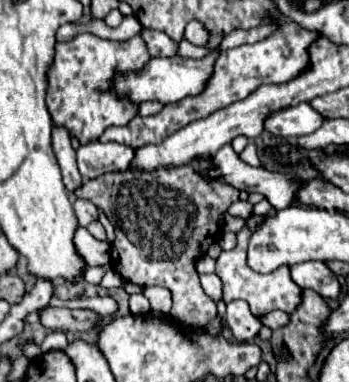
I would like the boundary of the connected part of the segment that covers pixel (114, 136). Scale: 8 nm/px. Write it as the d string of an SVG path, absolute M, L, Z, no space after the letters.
M284 22L284 32L276 32L276 36L268 36L268 40L256 44L242 44L232 50L222 50L214 62L214 72L200 94L186 96L184 100L166 104L164 110L156 116L148 116L148 118L134 116L126 126L106 128L100 140L132 144L134 148L146 144L160 144L172 132L188 126L190 122L210 116L212 112L236 100L242 100L244 96L248 96L248 92L254 92L260 84L280 84L284 80L292 80L296 72L304 72L304 64L308 64L308 56L304 56L304 48L308 48L312 40L316 40L316 32L304 32L304 28L300 28L298 24Z

